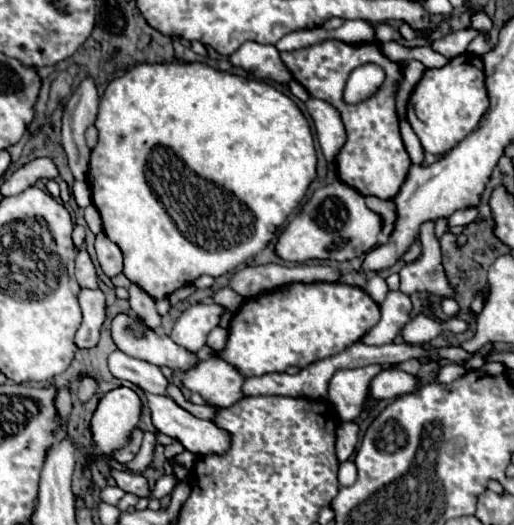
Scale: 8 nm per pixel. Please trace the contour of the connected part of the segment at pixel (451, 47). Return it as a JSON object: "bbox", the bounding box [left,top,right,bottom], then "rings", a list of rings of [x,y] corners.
{"bbox":[431,27,479,59],"rings":[[[467,27],[467,29],[461,29],[461,31],[455,31],[455,33],[449,33],[445,37],[441,37],[439,41],[433,41],[431,47],[439,53],[443,53],[447,59],[453,59],[461,53],[467,51],[467,45],[479,35],[477,29],[473,27]]]}

